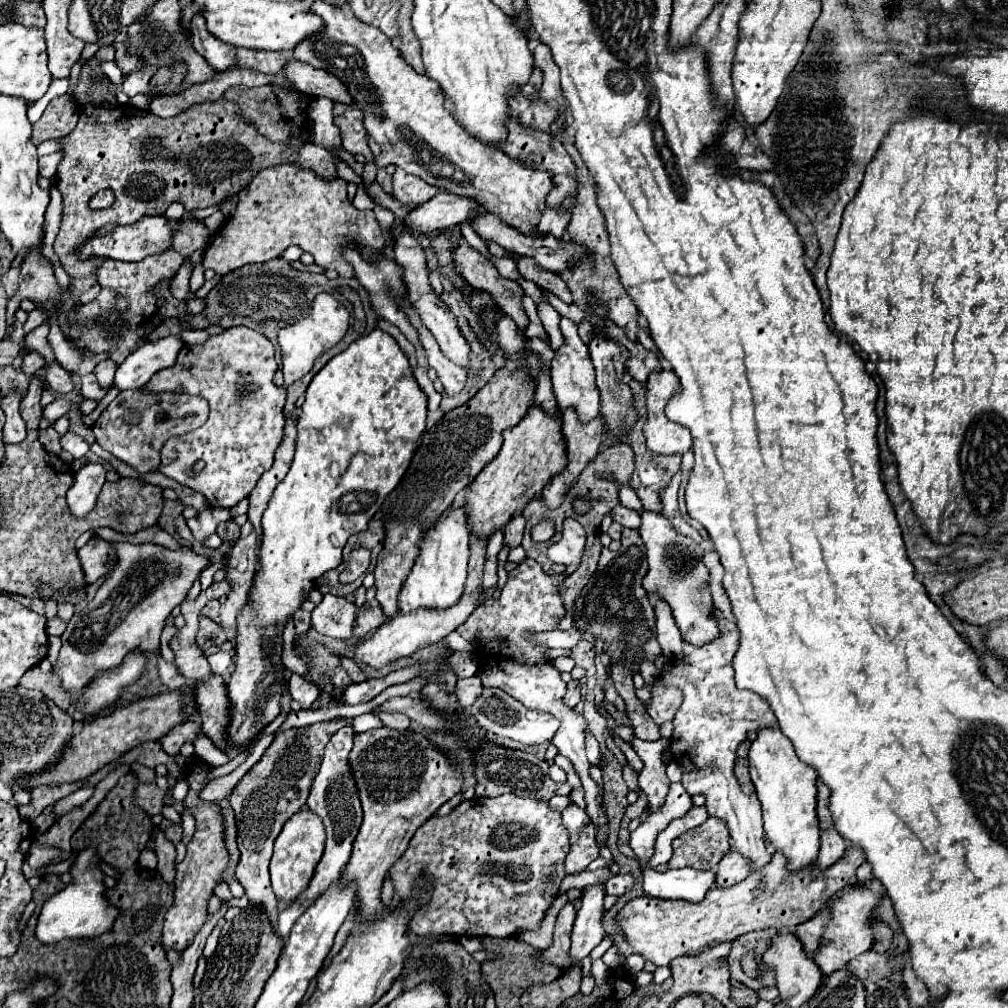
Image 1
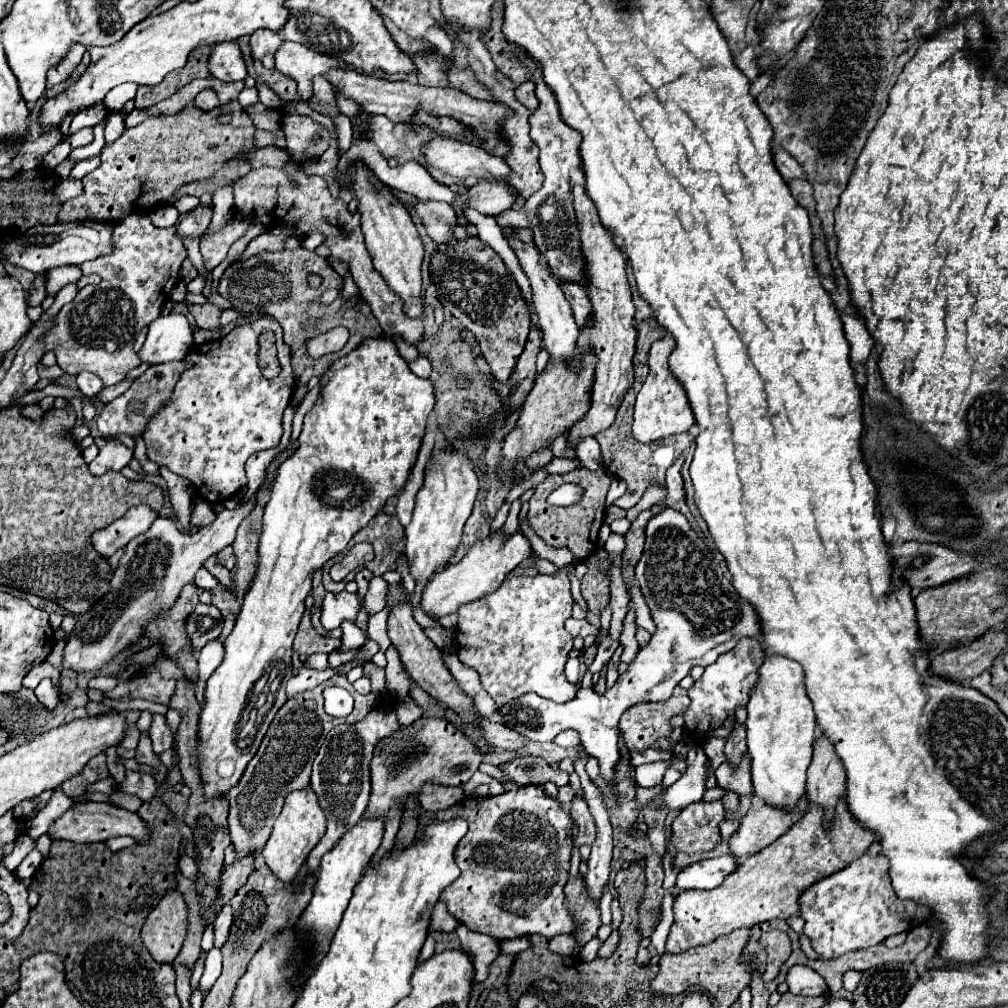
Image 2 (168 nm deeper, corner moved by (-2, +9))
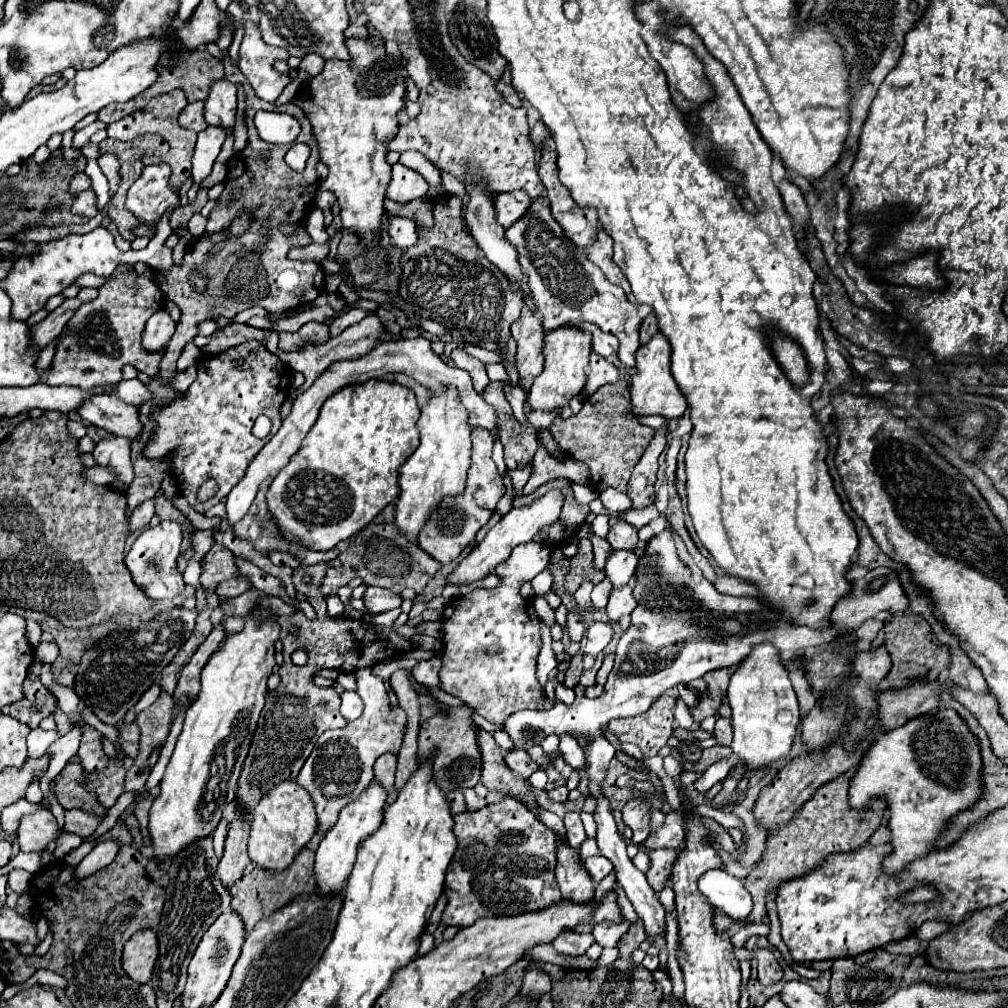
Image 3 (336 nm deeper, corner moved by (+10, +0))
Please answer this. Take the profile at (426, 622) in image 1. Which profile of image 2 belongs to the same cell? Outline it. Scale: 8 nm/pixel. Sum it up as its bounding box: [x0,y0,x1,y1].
[421,532,531,620]

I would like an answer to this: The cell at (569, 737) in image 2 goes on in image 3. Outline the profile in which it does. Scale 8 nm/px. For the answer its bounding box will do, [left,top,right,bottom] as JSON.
[559,735,587,769]

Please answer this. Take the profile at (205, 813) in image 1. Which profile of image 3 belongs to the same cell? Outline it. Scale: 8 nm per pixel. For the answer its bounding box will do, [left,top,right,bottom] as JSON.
[121,929,159,983]

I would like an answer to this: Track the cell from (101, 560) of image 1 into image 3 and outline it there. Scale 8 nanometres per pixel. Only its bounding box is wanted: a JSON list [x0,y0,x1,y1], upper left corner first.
[129,499,155,531]

